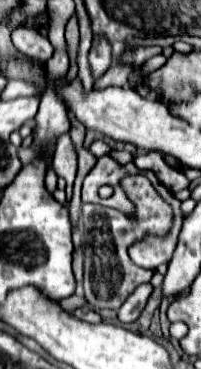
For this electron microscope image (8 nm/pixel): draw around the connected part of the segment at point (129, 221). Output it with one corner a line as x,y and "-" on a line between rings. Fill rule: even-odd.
144,174
126,176
120,180
122,190
134,204
134,214
128,216
120,210
104,208
100,204
84,204
80,222
84,226
84,296
96,310
122,306
132,290
144,282
150,282
152,270
136,266
128,256
128,246
142,240
144,234
166,234
172,224
172,208
160,198
150,180

